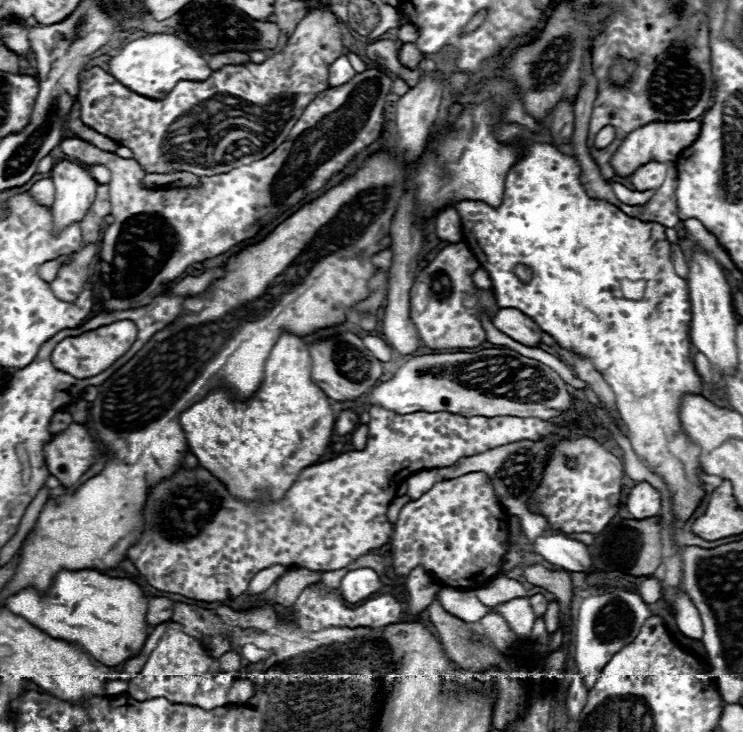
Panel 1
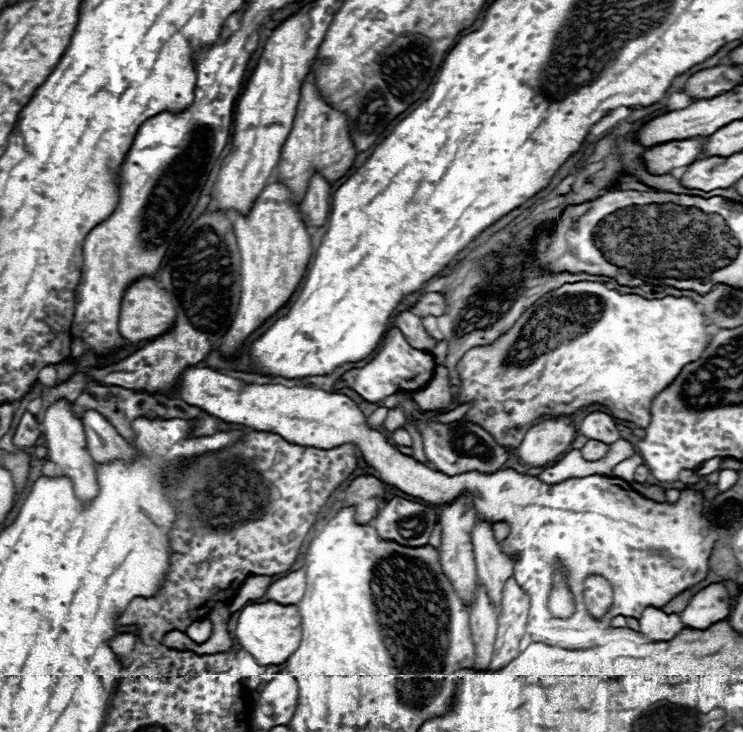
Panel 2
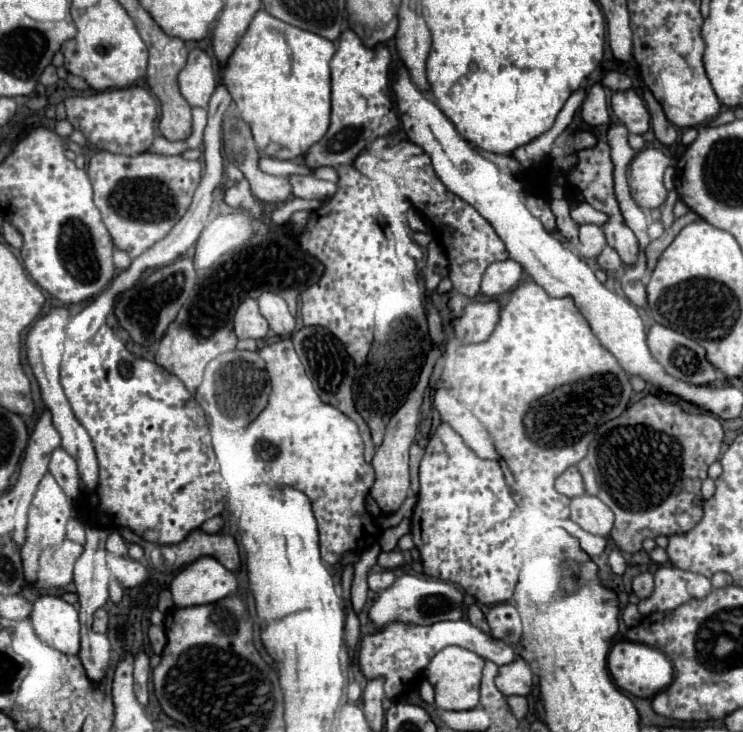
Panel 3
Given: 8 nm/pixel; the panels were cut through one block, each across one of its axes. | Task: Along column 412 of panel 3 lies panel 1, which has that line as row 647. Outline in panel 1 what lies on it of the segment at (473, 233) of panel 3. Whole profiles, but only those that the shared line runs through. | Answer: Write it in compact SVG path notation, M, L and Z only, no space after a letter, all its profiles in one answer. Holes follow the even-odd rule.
M170 622L168 630L150 654L142 672L130 680L128 694L136 700L166 698L176 704L192 704L204 710L212 710L228 704L226 698L232 682L234 678L230 674L220 672L220 664L208 656L208 650L206 646L202 646L202 642L188 636L182 624Z

